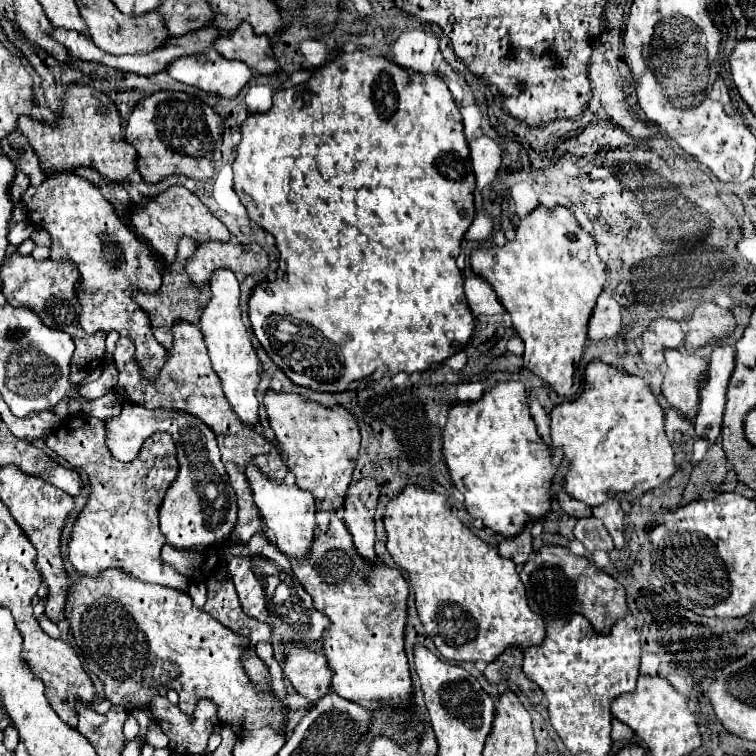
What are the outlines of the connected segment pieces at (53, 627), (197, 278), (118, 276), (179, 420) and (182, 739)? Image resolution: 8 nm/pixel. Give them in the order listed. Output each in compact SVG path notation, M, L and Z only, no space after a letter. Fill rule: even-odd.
M42 615L42 619L40 619L40 627L48 633L48 635L52 635L54 639L64 639L64 635L62 635L62 629L56 625L56 623L52 623L46 615Z
M198 243L196 255L188 259L188 277L202 287L208 283L214 269L226 267L234 271L238 279L244 279L250 273L264 271L268 267L268 255L258 243Z
M74 173L50 175L42 185L30 185L20 201L28 207L28 219L52 235L50 257L72 259L78 267L78 301L82 305L80 325L84 331L108 333L116 329L120 335L130 337L136 345L136 359L140 361L146 379L154 379L164 365L166 349L156 343L148 315L132 303L130 295L134 289L156 291L160 287L160 257L154 255L120 217L116 217L112 203L104 199L94 183Z
M124 403L122 413L114 419L106 419L108 449L118 461L132 461L144 439L156 431L168 431L174 437L178 453L178 477L168 487L160 507L160 531L166 543L176 549L190 549L200 545L224 543L236 525L236 493L230 487L226 469L222 465L214 431L194 415L176 409L144 409L136 403Z
M156 697L152 703L154 721L170 737L170 751L178 755L204 753L208 737L220 731L220 721L216 717L216 705L208 699L200 699L194 717L184 715L178 705L172 705L166 697Z

